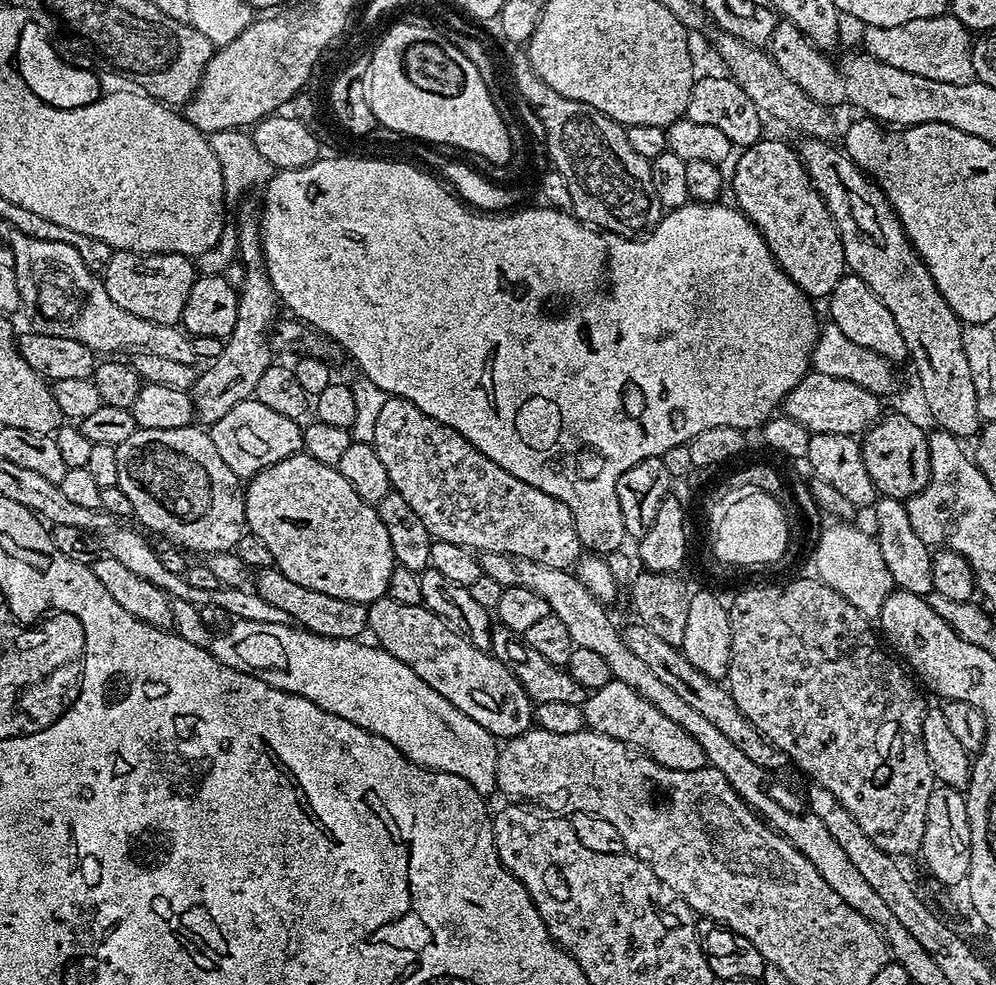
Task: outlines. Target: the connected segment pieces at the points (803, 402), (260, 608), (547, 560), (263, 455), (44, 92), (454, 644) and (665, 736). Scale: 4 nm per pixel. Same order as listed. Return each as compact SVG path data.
M809 370L804 379L798 382L798 386L794 386L794 390L790 390L790 394L784 399L782 412L783 415L807 428L810 433L859 437L880 419L882 415L880 404L882 404L881 397L854 382L846 382L830 374Z
M120 526L109 531L106 536L106 539L108 539L107 555L113 556L118 562L122 562L122 566L126 566L126 570L138 574L138 578L146 578L146 582L150 582L162 591L167 592L172 600L185 600L196 605L199 609L206 606L218 606L219 609L226 610L233 621L245 620L246 622L270 622L271 624L289 623L288 616L284 611L278 610L278 606L270 606L270 602L266 602L266 598L262 598L251 587L226 588L221 586L214 590L198 590L183 575L167 571L159 561L157 549L155 547L151 548L147 540L149 537L144 536L131 532L128 526Z
M389 396L374 425L371 443L382 466L386 466L386 474L390 474L392 491L405 498L435 539L461 544L463 548L471 548L477 553L514 554L555 568L571 569L580 558L582 545L568 507L558 502L558 498L522 482L522 478L506 474L498 462L490 462L490 458L462 438L458 430L430 418L430 414L422 414L414 402Z
M254 398L238 402L234 410L218 418L218 422L210 425L210 435L218 454L222 454L222 462L226 462L226 466L241 478L257 476L263 468L297 455L304 447L301 421L274 414L274 410L262 406L262 402Z
M31 18L25 19L20 28L14 63L27 88L55 109L80 109L93 104L102 94L97 76L86 68L66 62L52 46L43 24Z
M385 596L382 599L378 599L372 604L368 605L368 627L369 633L374 634L375 637L373 639L377 642L377 645L381 648L387 650L387 652L392 656L398 658L399 661L406 663L431 689L437 690L438 694L442 694L444 698L448 702L450 702L456 709L462 710L467 717L473 718L474 722L478 722L479 725L482 725L484 729L486 729L493 736L501 739L512 739L514 736L519 736L523 732L527 732L531 727L531 724L534 720L534 704L533 701L530 700L529 696L523 690L521 683L518 682L516 678L513 676L513 672L504 665L502 662L498 662L496 656L492 655L489 651L485 649L476 648L470 643L469 640L464 639L463 636L460 636L455 630L451 628L450 625L442 618L438 618L434 615L432 611L428 608L425 608L422 604L414 605L414 606L406 606L405 603L394 602L393 599Z
M621 680L606 682L606 686L589 691L582 705L584 713L584 728L589 732L606 734L623 744L629 744L637 752L644 752L654 762L666 766L670 770L686 770L697 772L709 767L706 750L678 726L671 718L666 718L658 706L646 702L638 690L626 686Z

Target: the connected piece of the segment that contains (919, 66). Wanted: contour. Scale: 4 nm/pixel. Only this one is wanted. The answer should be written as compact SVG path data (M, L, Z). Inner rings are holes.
M951 14L934 18L918 18L902 22L902 26L867 26L864 30L863 47L867 55L881 60L883 64L898 66L910 74L922 74L922 78L934 78L934 82L967 84L975 77L972 61L973 33Z

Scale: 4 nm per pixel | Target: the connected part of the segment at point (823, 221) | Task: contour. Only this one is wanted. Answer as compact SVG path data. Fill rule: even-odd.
M761 138L756 143L743 149L739 153L741 156L735 157L736 169L730 172L730 192L736 195L734 199L735 207L739 208L745 216L751 227L757 228L762 234L768 249L774 254L774 258L785 274L810 298L827 298L832 295L834 286L846 274L846 265L844 262L844 251L840 236L836 232L834 222L826 210L826 202L818 194L818 190L810 182L810 178L804 170L804 165L800 163L799 155L791 148L783 144L780 140L767 140Z

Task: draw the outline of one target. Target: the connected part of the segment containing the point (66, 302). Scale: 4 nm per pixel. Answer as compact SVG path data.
M9 231L8 248L12 251L10 263L16 274L18 294L23 315L28 315L31 331L42 334L54 334L58 338L74 338L74 342L82 342L97 354L116 354L119 348L132 348L133 353L149 352L162 358L171 358L174 362L186 362L195 365L198 358L194 354L192 340L175 324L159 324L146 322L146 318L138 318L113 302L110 294L106 294L103 279L93 269L82 262L78 250L66 242L54 242L27 236L24 232Z

